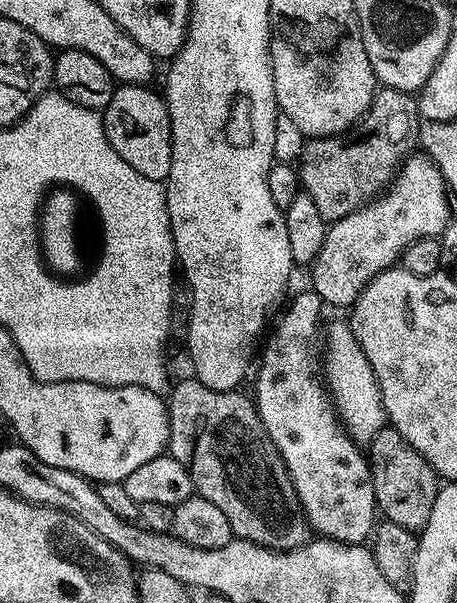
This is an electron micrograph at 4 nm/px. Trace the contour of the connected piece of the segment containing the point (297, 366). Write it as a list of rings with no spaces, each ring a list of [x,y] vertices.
[[[312,290],[301,292],[293,301],[291,300],[284,305],[283,311],[276,317],[277,325],[275,320],[272,325],[273,333],[271,328],[268,333],[269,341],[267,336],[259,352],[259,363],[255,368],[257,413],[271,442],[275,442],[287,466],[289,477],[295,486],[295,494],[305,515],[305,522],[310,529],[318,537],[338,540],[341,544],[365,544],[372,537],[375,521],[379,516],[375,502],[375,486],[366,453],[362,451],[343,423],[338,405],[326,381],[325,384],[321,381],[321,356],[323,360],[323,353],[327,348],[326,337],[321,337],[323,302],[319,294]]]

